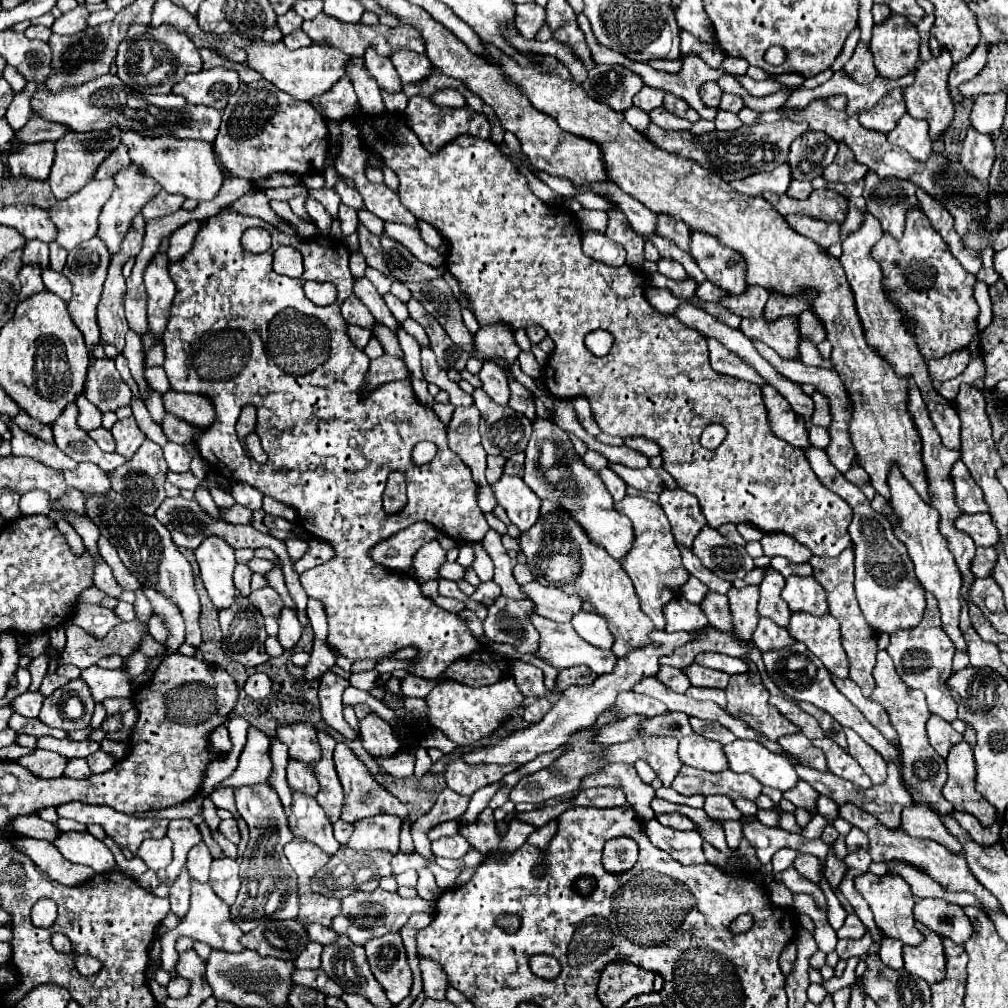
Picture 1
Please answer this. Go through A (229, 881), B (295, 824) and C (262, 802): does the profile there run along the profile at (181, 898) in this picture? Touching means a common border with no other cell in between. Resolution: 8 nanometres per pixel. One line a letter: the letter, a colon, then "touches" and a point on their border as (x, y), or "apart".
A: apart
B: apart
C: apart

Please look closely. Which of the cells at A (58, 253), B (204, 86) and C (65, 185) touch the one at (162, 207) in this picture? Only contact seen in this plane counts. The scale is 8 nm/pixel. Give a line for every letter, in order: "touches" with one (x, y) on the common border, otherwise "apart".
A: apart
B: apart
C: apart

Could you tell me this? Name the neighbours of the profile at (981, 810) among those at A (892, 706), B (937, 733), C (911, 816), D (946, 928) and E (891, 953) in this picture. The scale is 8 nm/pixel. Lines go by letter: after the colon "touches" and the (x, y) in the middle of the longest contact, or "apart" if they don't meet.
A: touches (944, 785)
B: touches (953, 746)
C: apart
D: apart
E: apart

